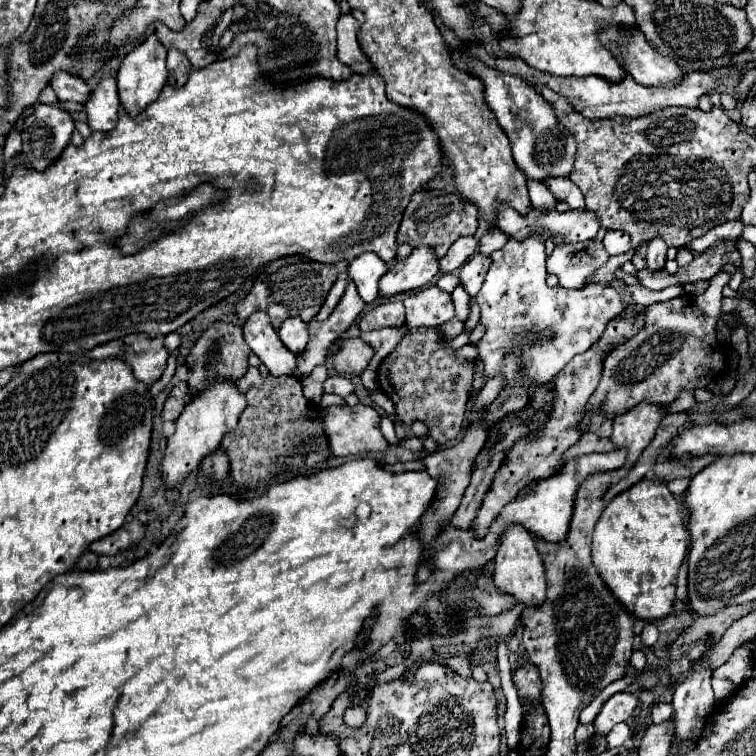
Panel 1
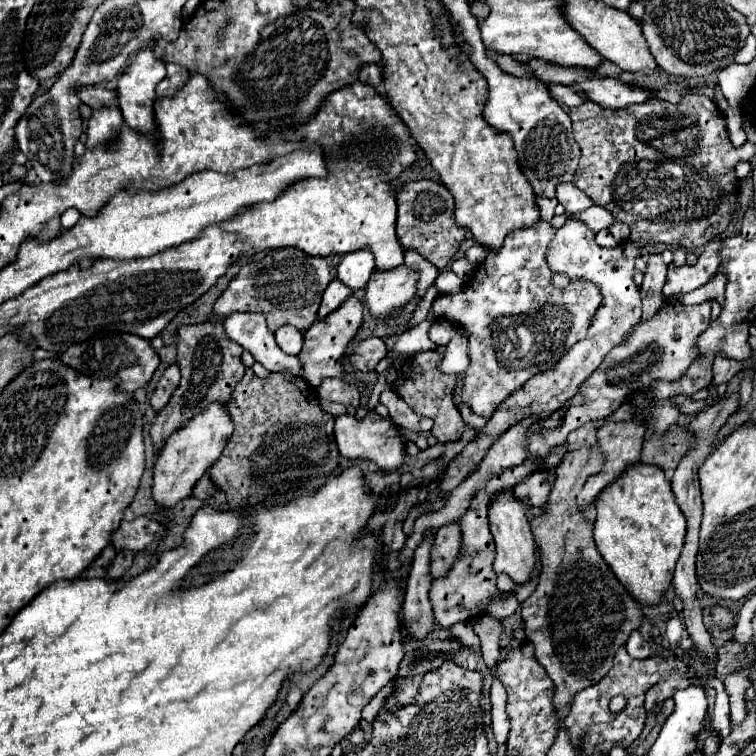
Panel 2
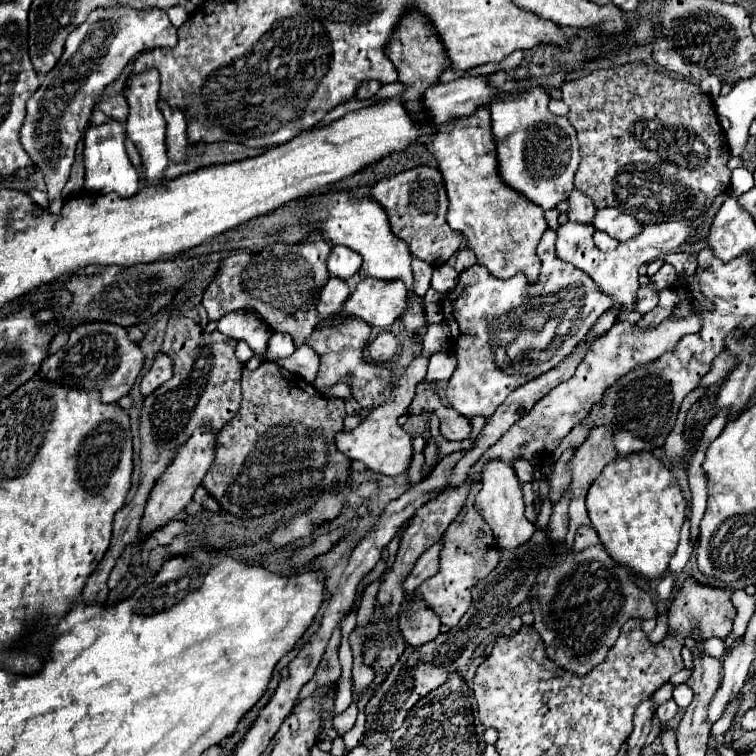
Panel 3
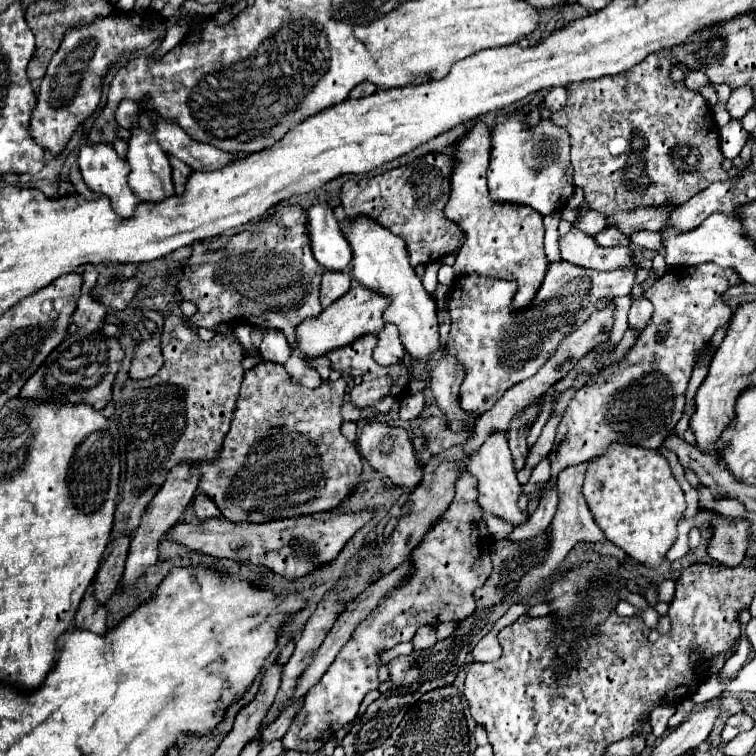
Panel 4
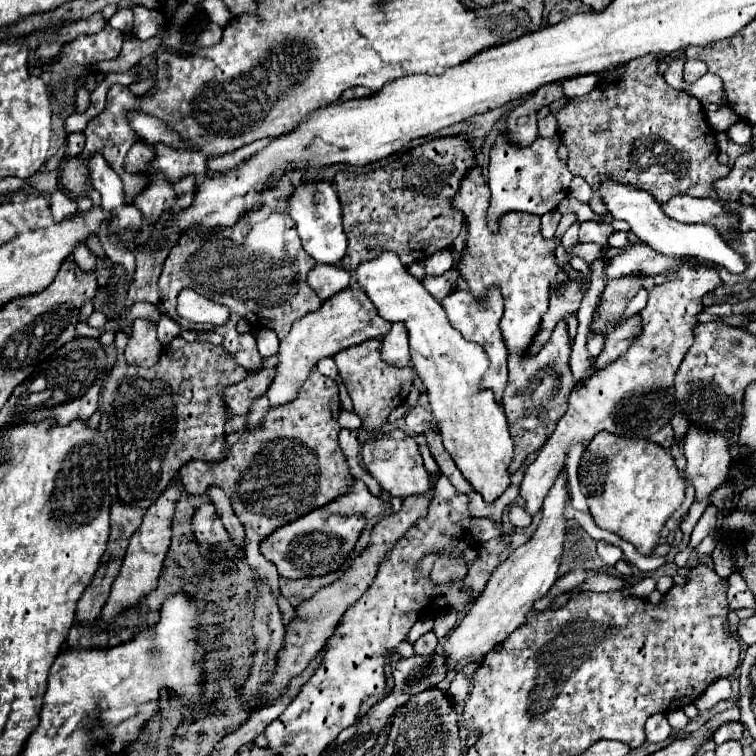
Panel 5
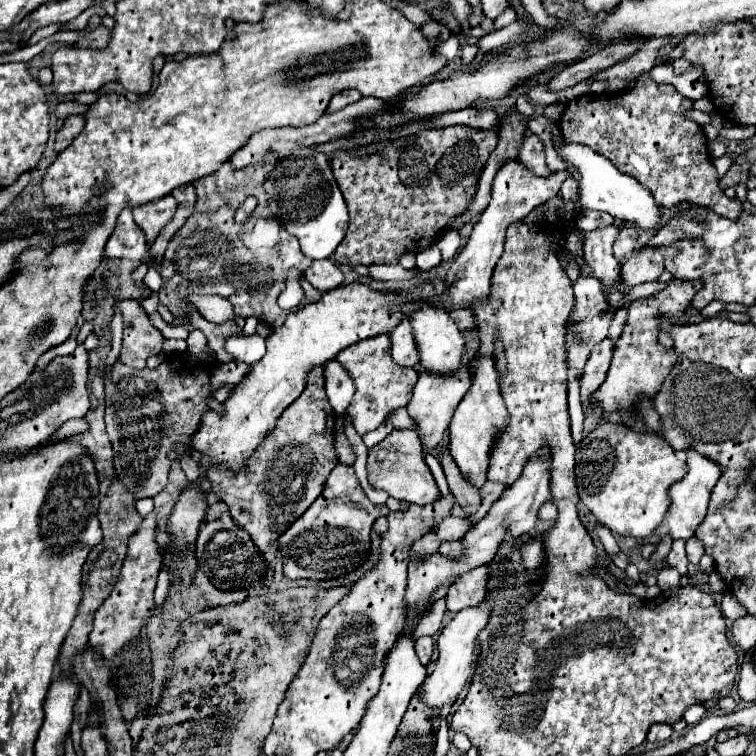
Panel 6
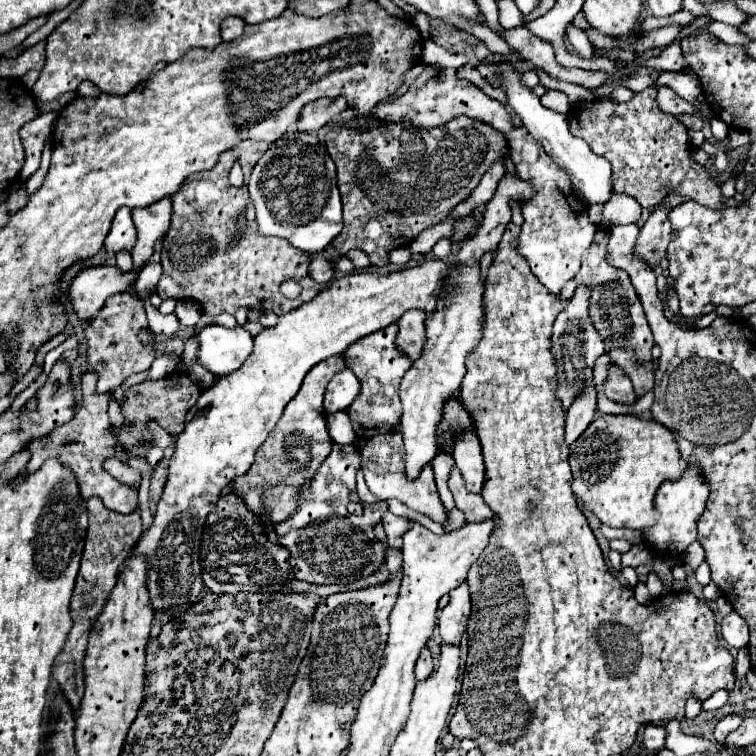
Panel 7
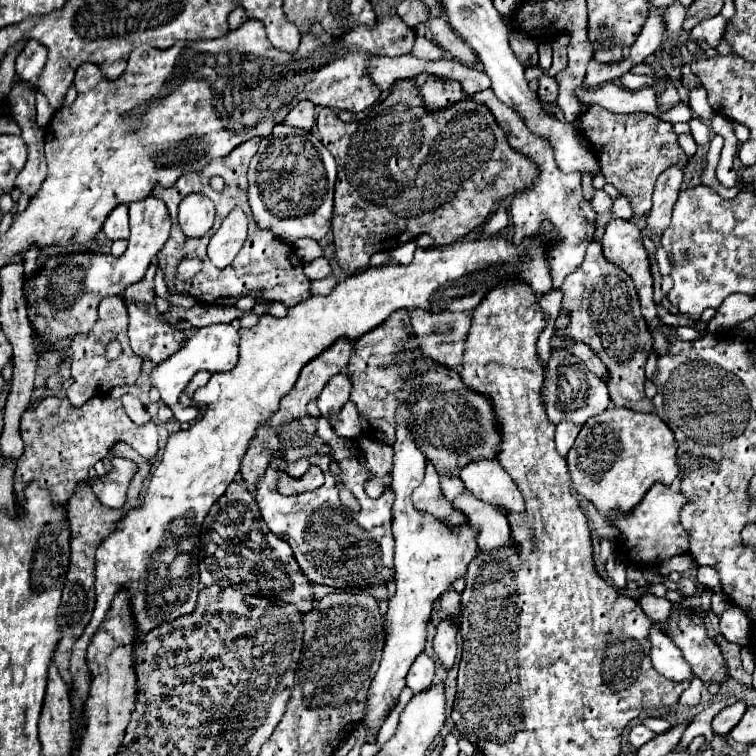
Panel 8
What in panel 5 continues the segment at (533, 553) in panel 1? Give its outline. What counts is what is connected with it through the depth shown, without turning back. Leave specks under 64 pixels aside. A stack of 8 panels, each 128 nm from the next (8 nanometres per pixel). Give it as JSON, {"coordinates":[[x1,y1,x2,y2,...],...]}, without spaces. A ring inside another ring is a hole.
{"coordinates":[[382,252,378,258,368,260,358,266,356,270,356,280,364,288,364,292,370,296,372,304,376,306,378,314,388,320,388,322,404,322,408,328,410,336,410,356,412,356,412,366,418,372,420,380,426,386,426,394,432,406,432,416,438,424,438,430,444,440,444,448,464,474,464,478,472,484,472,488,482,494,486,502,494,502,510,484,510,474,508,474,508,464,512,460,512,438,508,432,508,420,504,414,504,408,494,400,494,392,486,390,480,386,482,376,486,374,490,360,488,354,484,352,482,346,464,340,464,336,448,322,448,316,440,302,416,280,406,266,398,260,394,252]]}

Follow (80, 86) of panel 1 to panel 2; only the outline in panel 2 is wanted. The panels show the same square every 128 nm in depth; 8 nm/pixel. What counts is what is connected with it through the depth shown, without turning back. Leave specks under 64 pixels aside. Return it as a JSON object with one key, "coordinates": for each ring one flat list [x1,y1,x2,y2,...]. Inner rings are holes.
{"coordinates":[[84,88,84,92,80,92,80,100,84,100,84,104,88,104,94,110,118,106,118,96,106,88]]}

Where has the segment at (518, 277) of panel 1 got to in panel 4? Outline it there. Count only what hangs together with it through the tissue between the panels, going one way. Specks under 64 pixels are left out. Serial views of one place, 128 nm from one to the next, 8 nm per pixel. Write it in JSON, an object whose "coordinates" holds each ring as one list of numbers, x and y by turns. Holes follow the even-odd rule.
{"coordinates":[[638,260,630,266,604,272,572,266,568,262,550,264,534,302,524,308,524,312,516,314,512,314,516,284,506,280,480,280,480,276,466,276,464,280,458,278,448,300,452,316,448,348,452,348,464,364,468,364,468,376,460,388,462,408,482,414,490,410,508,388,536,374,544,360,552,356,560,338,588,320,600,298,604,300,630,294,638,270]]}

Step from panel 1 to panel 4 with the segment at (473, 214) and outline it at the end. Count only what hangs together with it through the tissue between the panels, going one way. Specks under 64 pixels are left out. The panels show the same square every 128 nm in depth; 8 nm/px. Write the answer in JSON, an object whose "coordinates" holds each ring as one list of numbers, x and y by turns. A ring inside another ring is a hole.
{"coordinates":[[430,152,378,176,360,178,358,182,346,180,340,190,340,202,346,220,350,222,366,216,376,220,396,236,404,238,412,266,438,262,446,254,452,254,460,246,464,236,460,226,444,216,444,206,450,198,450,178,454,166,454,156]]}

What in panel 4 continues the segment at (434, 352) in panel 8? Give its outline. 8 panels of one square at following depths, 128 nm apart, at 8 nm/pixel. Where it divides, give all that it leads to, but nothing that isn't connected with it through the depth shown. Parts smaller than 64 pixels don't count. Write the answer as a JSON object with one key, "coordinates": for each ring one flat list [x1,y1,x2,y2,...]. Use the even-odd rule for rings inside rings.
{"coordinates":[[386,324,386,328,378,336,378,346,374,348,374,360,380,366,392,366,402,362,404,346,400,342,400,332,394,324]]}

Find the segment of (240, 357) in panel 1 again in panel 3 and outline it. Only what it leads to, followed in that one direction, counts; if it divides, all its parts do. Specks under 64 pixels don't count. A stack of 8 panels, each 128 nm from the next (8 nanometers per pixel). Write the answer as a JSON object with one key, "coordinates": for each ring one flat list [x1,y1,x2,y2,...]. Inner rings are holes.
{"coordinates":[[170,318,162,342,162,352,168,354,174,362,174,374,168,382,156,388,152,394,144,396,140,408,140,484,132,502,124,504,114,516,112,542,110,548,96,572,88,578,80,600,84,604,106,604,108,598,108,574,114,568,120,552,128,542,138,540,138,526,144,514,154,482,164,474,168,464,174,460,176,450,186,444,196,428,210,428,214,434,220,434,222,426,232,420,240,408,240,374,242,362,234,354,236,340,214,330,206,334,204,328,190,318]]}

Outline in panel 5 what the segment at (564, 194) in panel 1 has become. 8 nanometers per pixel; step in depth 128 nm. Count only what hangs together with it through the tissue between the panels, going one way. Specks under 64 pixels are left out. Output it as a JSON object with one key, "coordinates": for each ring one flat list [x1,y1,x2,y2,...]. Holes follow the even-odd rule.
{"coordinates":[[582,222,580,224,580,242,598,242,602,248,608,248,608,238,614,232,612,226,600,222]]}

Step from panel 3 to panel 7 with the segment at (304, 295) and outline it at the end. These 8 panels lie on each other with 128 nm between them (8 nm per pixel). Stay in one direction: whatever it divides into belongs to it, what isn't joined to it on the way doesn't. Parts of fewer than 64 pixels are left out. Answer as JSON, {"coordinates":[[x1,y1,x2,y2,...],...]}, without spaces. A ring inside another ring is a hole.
{"coordinates":[[240,142,234,150,228,150,220,156,218,164,210,170,190,174,180,190,170,196,172,200,172,226,162,240,162,266,164,272,156,286,160,298,176,300,196,300,208,316,230,312,234,314,238,306,258,308,258,310,276,310,276,314,286,314,296,306,310,302,318,292,320,284,308,278,310,256,292,248,286,240,260,236,256,230,256,218,252,202,248,202,246,186,234,188,228,182,228,172,238,158,242,164,244,180,248,180,258,156,268,148,264,142],[246,212,248,230,242,242,226,254,226,244,234,234,236,214],[284,280,296,280,302,286,298,298,284,298,280,286]]}

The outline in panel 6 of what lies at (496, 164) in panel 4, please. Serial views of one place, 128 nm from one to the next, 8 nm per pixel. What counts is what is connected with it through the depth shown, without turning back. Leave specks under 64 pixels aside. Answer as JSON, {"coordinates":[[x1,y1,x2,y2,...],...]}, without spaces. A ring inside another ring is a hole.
{"coordinates":[[510,160,508,164,504,164,504,168,500,168,500,172,496,174,494,178,494,184,492,184,492,200,488,204,488,208,482,212,480,220,474,224,474,230,472,230,472,236,468,238,468,244,458,252,458,256,450,262,450,270,446,274,446,280,444,280,444,292,438,296,438,302,436,306,438,308,444,308,446,312,452,312,456,308,460,310,470,310,472,316,476,318,474,314,474,308,476,304,484,304,490,296,490,280,492,280,492,270,498,262,498,258,502,256,502,250,504,250,504,232,506,228,512,224,512,222,518,222,522,220,524,216,528,216,536,206,544,204,544,200,550,200,552,196,558,194,560,190,560,184,566,180,568,172,562,170,562,172,556,172,548,178,540,178,540,176,532,176,532,172,524,172,524,166,518,164,516,160]]}

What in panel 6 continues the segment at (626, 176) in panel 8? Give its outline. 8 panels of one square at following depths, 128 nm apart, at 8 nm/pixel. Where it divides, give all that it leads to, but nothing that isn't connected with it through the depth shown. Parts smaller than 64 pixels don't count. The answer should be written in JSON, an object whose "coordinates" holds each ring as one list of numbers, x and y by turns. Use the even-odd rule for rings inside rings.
{"coordinates":[[640,76,636,86,614,94,584,94,566,104,560,118,560,130,566,140,588,144,594,152,606,156,622,174,630,174,650,190,660,208,672,208,680,202,700,204,724,218,736,220,742,202,728,198,718,186,718,174,706,150,702,128,684,118,692,100,682,96,670,84,656,84]]}

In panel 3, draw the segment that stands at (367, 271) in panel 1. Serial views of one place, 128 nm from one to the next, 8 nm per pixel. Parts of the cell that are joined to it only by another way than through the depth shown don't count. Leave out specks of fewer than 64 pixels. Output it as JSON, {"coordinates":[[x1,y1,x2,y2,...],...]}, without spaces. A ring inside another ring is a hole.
{"coordinates":[[334,244,332,246,332,252,326,260,326,266,328,266,328,272,332,276,338,276,338,278,350,278,352,274,358,272,360,268,360,254,352,252,350,248,346,246,340,246,340,244]]}

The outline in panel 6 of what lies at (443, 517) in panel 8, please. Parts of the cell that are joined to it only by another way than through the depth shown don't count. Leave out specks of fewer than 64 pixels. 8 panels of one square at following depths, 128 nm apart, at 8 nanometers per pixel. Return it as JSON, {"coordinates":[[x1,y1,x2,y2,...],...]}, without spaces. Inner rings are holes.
{"coordinates":[[392,430,382,442,368,450,368,482,372,488,386,490,392,498,426,506,440,500,440,492,424,462,416,430]]}

